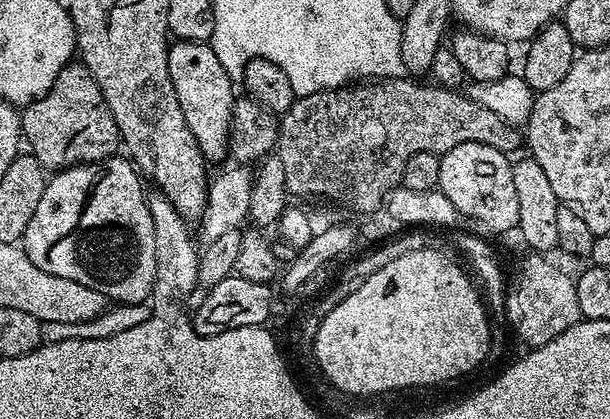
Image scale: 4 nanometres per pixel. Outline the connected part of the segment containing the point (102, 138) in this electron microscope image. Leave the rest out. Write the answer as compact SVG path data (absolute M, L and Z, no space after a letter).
M82 63L66 65L57 75L53 87L43 97L30 101L21 113L22 140L32 157L42 163L48 171L72 169L74 165L92 165L94 161L106 161L108 157L116 156L121 149L119 128L101 95L101 87L97 87L97 79Z

